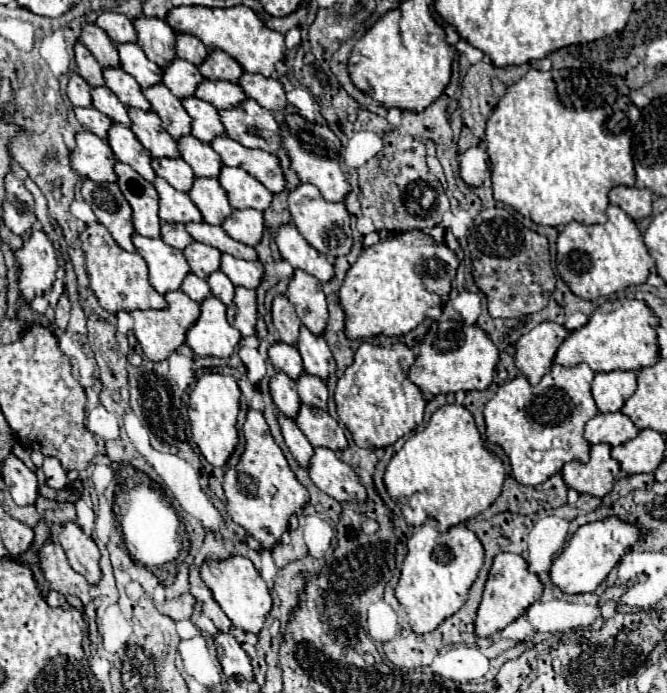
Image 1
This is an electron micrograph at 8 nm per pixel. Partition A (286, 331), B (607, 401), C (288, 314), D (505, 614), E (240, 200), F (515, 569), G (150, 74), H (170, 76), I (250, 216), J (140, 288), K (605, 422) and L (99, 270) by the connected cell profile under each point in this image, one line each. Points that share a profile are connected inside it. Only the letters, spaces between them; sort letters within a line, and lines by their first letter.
A C
B
D F
E
G
H
I
J L
K

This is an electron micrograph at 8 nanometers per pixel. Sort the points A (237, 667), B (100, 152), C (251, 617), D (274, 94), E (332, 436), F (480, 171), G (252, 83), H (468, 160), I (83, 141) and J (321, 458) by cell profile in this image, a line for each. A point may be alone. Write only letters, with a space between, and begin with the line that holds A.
A
B I
C
D G
E
F H
J

